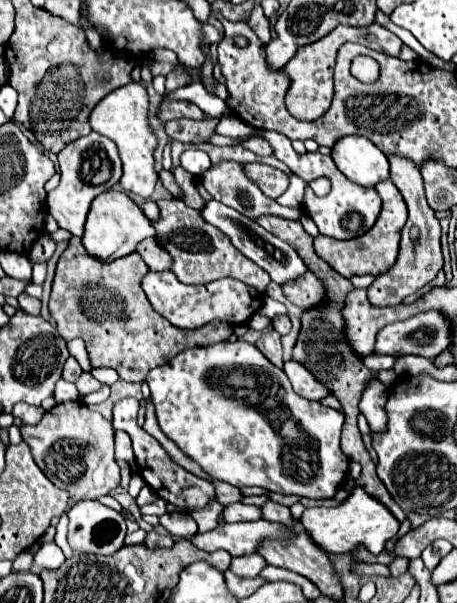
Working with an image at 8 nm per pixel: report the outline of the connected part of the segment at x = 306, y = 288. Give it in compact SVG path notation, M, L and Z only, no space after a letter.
M306 272L300 280L282 286L282 290L284 296L302 310L318 308L320 304L326 302L326 290L322 286L322 280L318 280L312 272Z

